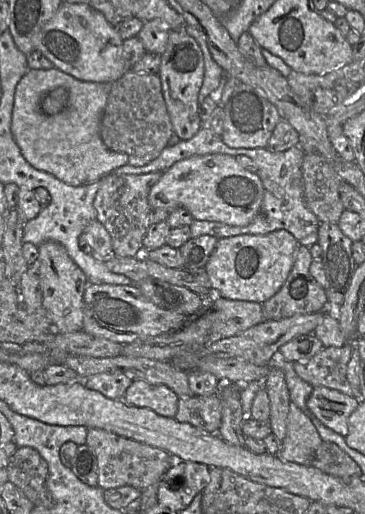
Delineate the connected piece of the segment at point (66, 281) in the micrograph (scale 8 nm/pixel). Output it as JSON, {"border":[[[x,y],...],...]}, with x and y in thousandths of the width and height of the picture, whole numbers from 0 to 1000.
{"border":[[[126,469],[110,475],[101,533],[118,597],[153,636],[156,648],[178,650],[222,644],[230,625],[227,574],[244,551],[230,529],[203,512],[164,473]]]}

